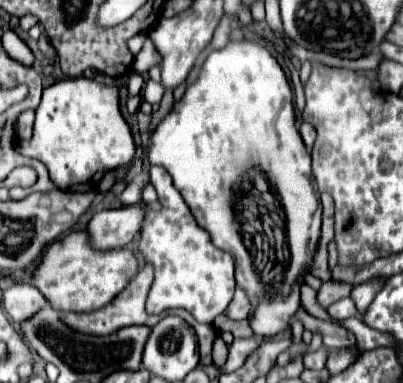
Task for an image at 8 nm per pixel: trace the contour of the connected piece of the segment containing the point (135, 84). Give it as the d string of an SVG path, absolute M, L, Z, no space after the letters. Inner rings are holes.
M129 71L129 85L127 85L127 95L129 97L135 97L141 93L141 87L143 87L143 75L135 73L135 71Z

